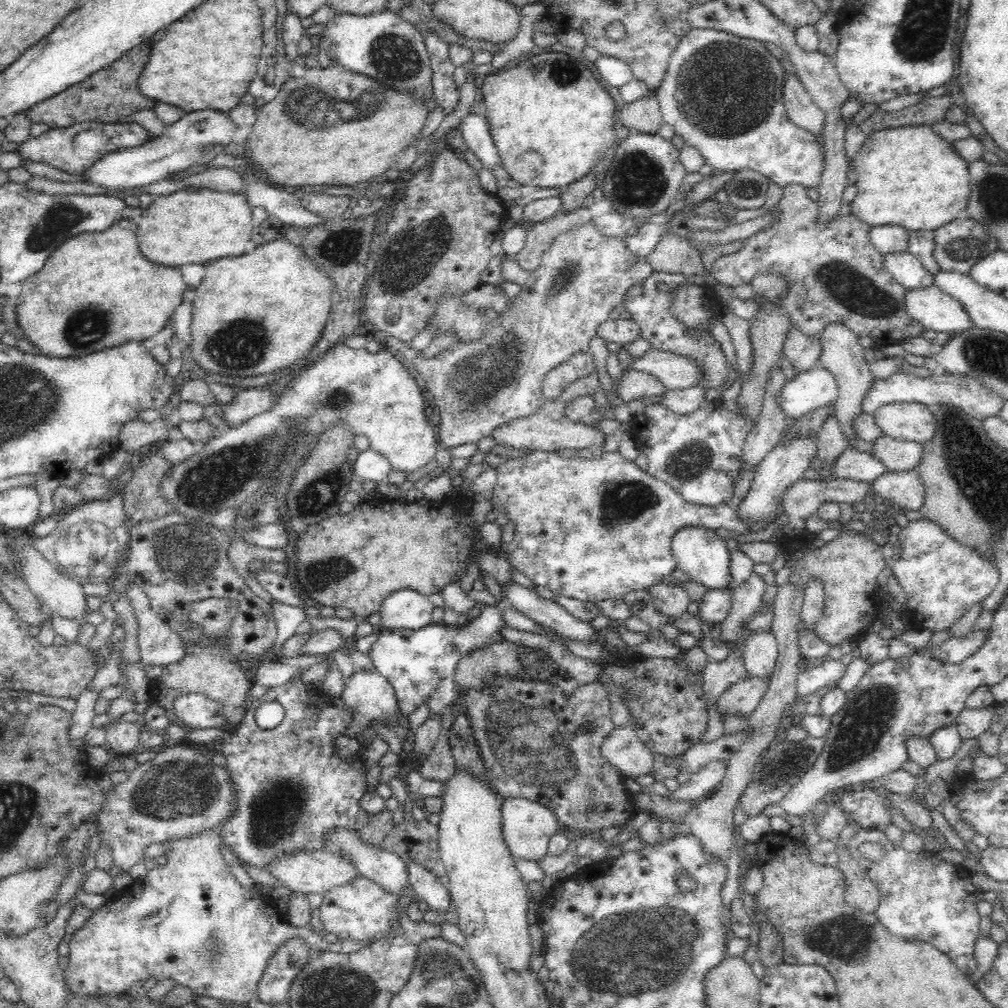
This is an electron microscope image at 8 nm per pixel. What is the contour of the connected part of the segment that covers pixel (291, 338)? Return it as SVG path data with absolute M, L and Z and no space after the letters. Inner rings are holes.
M285 238L273 239L264 241L262 244L258 244L252 254L242 254L242 256L226 256L220 258L220 260L212 260L205 263L205 274L202 282L195 288L196 299L192 308L192 344L190 344L190 352L193 360L200 366L208 375L212 378L216 374L222 374L226 377L240 377L244 376L259 376L260 374L268 374L268 372L274 372L274 370L280 370L280 368L288 368L294 362L304 359L309 350L312 349L321 337L321 331L325 328L327 321L329 320L332 310L334 309L332 303L332 293L335 290L334 279L321 268L318 268L313 260L310 260L306 253L298 248L295 244L288 242ZM236 322L246 322L246 324L264 324L260 328L252 328L252 326L238 326Z

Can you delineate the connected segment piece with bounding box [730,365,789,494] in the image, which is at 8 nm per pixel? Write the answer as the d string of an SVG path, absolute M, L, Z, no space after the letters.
M777 365L772 374L770 374L770 382L765 390L762 410L758 422L750 427L747 435L742 456L742 466L738 470L738 478L733 478L730 482L731 494L735 485L741 480L741 475L756 470L761 460L781 442L784 430L786 429L786 420L784 412L776 401L778 392L789 382L783 378L782 370Z

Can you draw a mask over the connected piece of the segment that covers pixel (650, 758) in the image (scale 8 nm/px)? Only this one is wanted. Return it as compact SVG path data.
M616 726L603 740L602 756L623 776L640 783L642 775L652 775L655 754L647 749L639 739L635 729L630 726Z

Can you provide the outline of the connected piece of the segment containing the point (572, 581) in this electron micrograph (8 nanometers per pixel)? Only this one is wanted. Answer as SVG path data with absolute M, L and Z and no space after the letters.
M618 450L616 452L605 452L600 456L591 458L581 456L563 457L560 452L556 451L530 451L523 456L506 458L506 461L498 465L495 470L496 483L492 490L488 492L490 493L490 511L496 515L503 514L508 522L514 526L513 539L508 546L509 564L528 577L535 587L544 586L553 593L576 600L600 602L600 600L622 599L630 591L647 590L659 584L664 578L672 577L673 572L677 569L677 564L672 556L670 540L672 540L672 535L680 528L704 527L713 531L717 528L726 528L732 532L738 532L738 534L745 534L757 528L756 524L742 521L731 504L706 506L686 502L682 495L679 495L666 481L650 476L650 473L638 467L634 460L625 459Z

